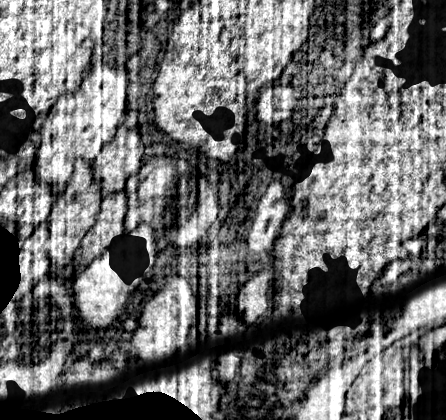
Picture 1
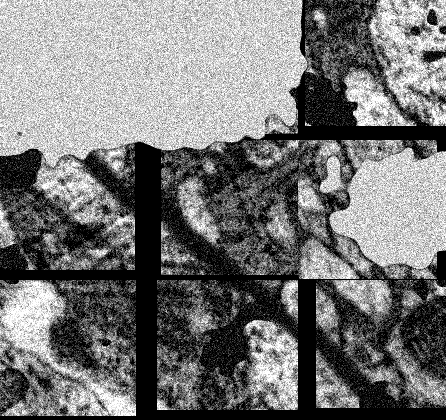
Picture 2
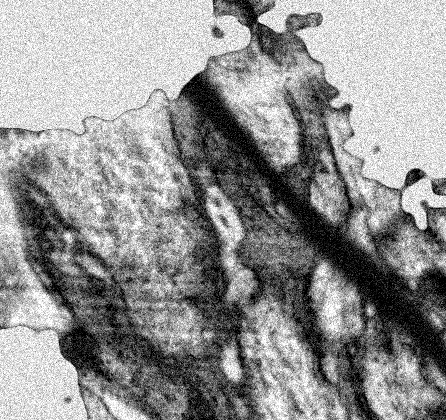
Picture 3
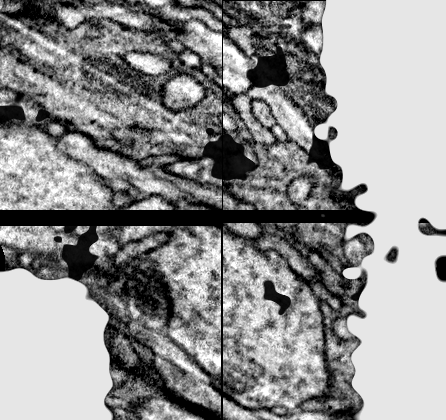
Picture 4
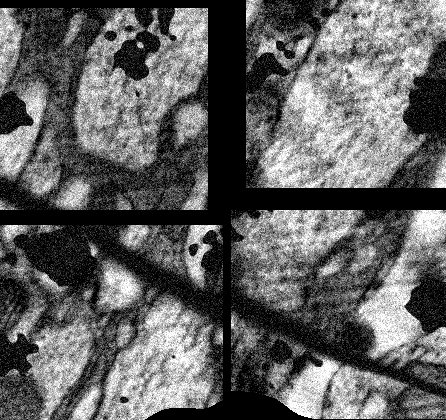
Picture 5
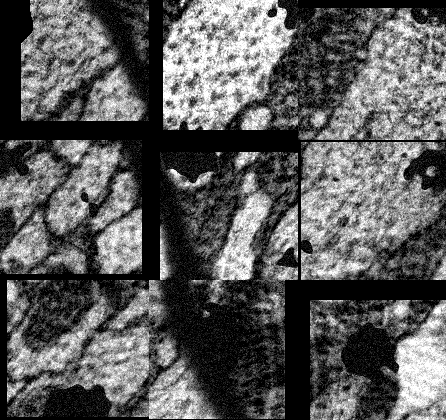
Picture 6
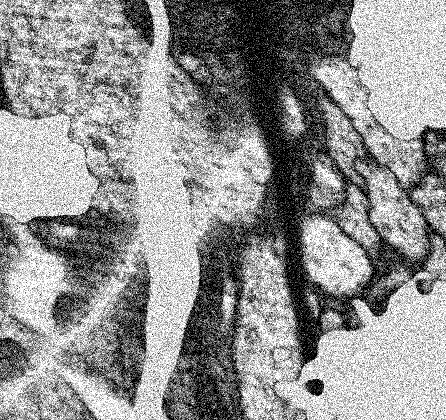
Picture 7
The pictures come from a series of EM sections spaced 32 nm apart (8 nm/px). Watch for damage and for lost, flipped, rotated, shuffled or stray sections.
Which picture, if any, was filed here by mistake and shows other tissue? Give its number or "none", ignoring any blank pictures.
4

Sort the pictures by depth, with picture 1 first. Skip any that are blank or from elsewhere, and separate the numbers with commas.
1, 3, 5, 2, 6, 7

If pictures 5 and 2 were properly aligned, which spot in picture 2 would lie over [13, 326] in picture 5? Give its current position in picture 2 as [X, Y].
[423, 368]

